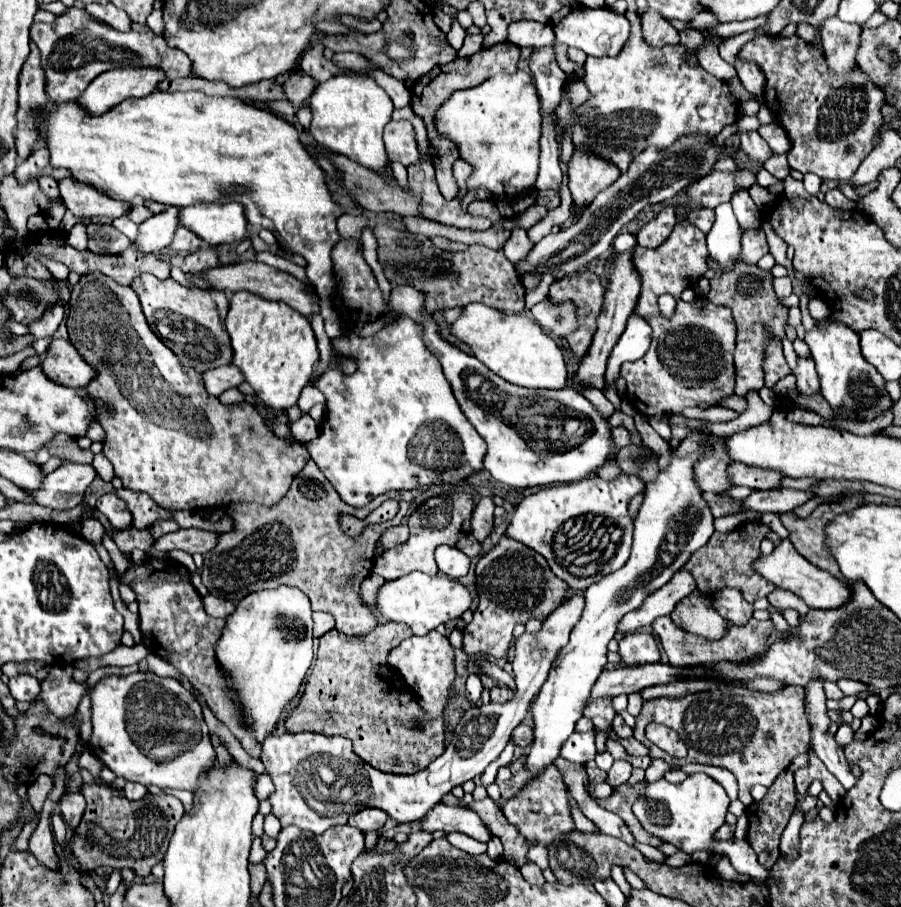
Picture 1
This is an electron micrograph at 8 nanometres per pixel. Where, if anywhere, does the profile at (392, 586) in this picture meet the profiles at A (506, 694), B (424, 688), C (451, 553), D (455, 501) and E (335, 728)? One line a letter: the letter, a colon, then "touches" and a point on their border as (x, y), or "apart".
A: apart
B: touches (425, 634)
C: touches (448, 577)
D: touches (410, 573)
E: touches (403, 623)

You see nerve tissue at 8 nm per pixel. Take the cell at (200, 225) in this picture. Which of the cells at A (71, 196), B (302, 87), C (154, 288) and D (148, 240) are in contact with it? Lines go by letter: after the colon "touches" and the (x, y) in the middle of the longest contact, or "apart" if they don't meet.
A: apart
B: apart
C: apart
D: touches (179, 217)

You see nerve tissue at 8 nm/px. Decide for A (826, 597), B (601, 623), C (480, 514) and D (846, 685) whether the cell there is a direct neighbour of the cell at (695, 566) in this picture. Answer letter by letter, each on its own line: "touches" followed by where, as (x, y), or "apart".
A: touches (759, 574)
B: touches (698, 549)
C: apart
D: apart

